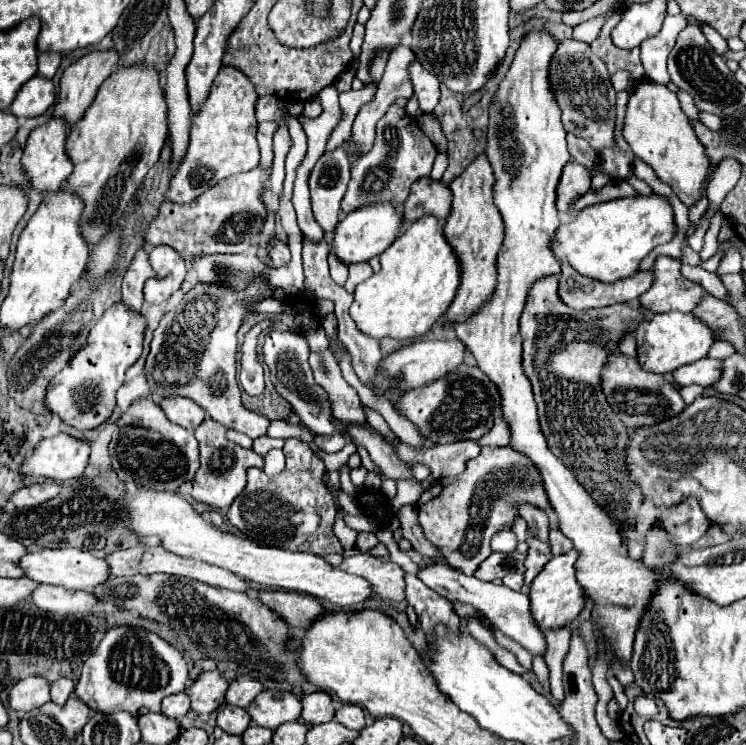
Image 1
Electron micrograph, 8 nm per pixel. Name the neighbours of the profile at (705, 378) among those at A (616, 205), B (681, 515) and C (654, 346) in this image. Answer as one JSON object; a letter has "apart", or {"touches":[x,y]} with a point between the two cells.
{"A":"apart","B":"apart","C":{"touches":[687,364]}}

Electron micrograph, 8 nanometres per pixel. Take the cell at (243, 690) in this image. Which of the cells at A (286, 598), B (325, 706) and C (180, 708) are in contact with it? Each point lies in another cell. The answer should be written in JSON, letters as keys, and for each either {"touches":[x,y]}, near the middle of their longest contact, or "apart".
{"A":"apart","B":"apart","C":"apart"}

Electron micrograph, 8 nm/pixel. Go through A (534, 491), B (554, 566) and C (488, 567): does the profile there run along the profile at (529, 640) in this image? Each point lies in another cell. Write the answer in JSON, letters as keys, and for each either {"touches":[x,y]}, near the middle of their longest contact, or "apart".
{"A":{"touches":[456,569]},"B":{"touches":[531,612]},"C":{"touches":[481,579]}}

